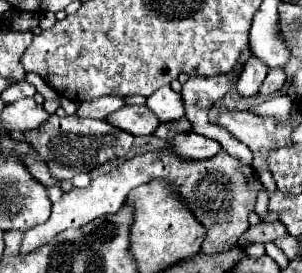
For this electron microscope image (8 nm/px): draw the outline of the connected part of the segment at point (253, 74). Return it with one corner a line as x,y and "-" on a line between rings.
251,58
245,64
245,68
243,68
243,72
241,72
239,80
237,80
239,96
243,96
243,98
255,96
265,76
267,76
267,66
259,58

